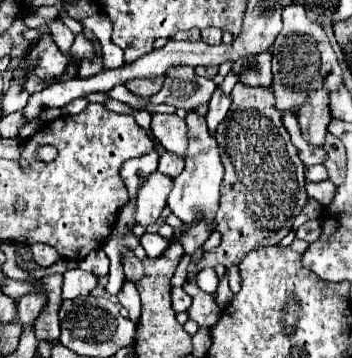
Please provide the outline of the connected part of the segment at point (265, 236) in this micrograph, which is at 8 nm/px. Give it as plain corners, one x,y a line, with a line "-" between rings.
237,82
231,92
231,110
223,120
223,124
219,126
215,138
219,144
221,162
225,166
225,178
221,184
221,206
217,212
217,230
221,232
223,240
217,248
201,256
201,260
197,262
199,270
217,264
237,266
241,258
247,256
251,250
277,244
291,230
293,220
307,204
305,178
303,178
305,166
281,122
281,112
275,108
275,98
269,88
249,88

